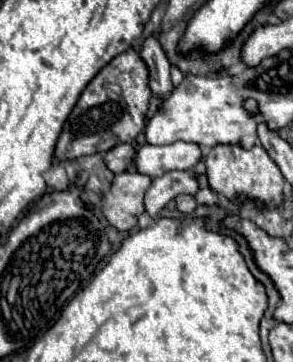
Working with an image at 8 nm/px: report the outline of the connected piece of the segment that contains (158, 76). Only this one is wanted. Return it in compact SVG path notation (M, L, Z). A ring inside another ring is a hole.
M149 36L143 44L141 50L141 58L149 68L149 88L155 96L159 96L161 100L169 98L173 84L171 84L171 76L169 76L169 60L159 44L159 40L155 36Z

